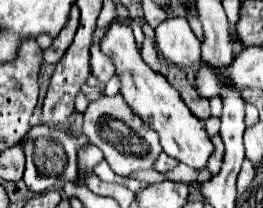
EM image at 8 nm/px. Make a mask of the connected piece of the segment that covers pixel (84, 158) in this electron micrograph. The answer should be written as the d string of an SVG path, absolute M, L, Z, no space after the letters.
M93 144L81 148L81 150L79 150L79 174L81 174L81 178L79 178L77 184L85 184L83 172L85 172L85 170L93 170L93 166L95 166L97 162L101 162L101 160L103 160L103 154L101 154Z

